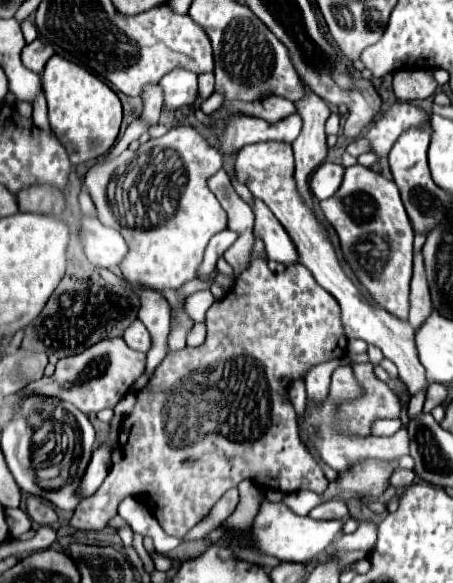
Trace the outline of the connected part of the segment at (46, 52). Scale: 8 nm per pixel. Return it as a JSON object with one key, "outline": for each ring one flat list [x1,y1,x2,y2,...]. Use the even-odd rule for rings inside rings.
{"outline":[[36,38,34,42,24,46,24,50,22,50,22,64,28,70,40,74,44,70,46,62,50,60,50,56,54,56,54,48,50,44,46,44,46,42]]}

